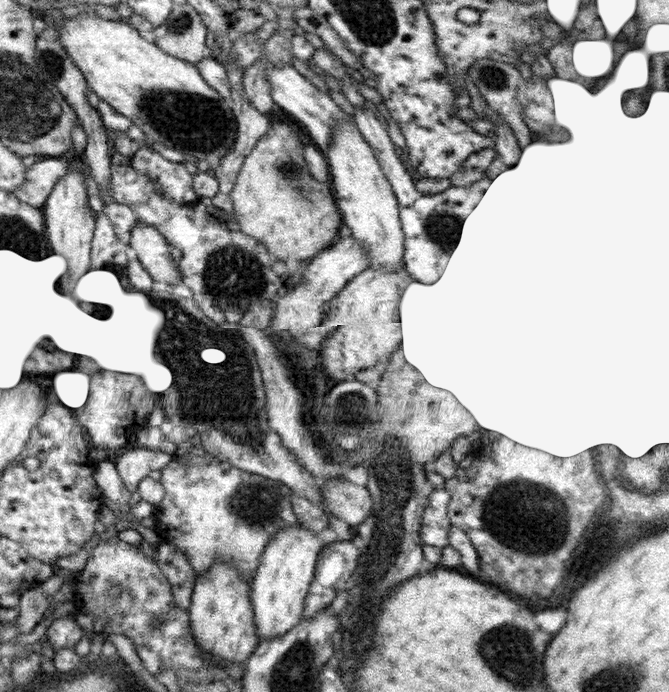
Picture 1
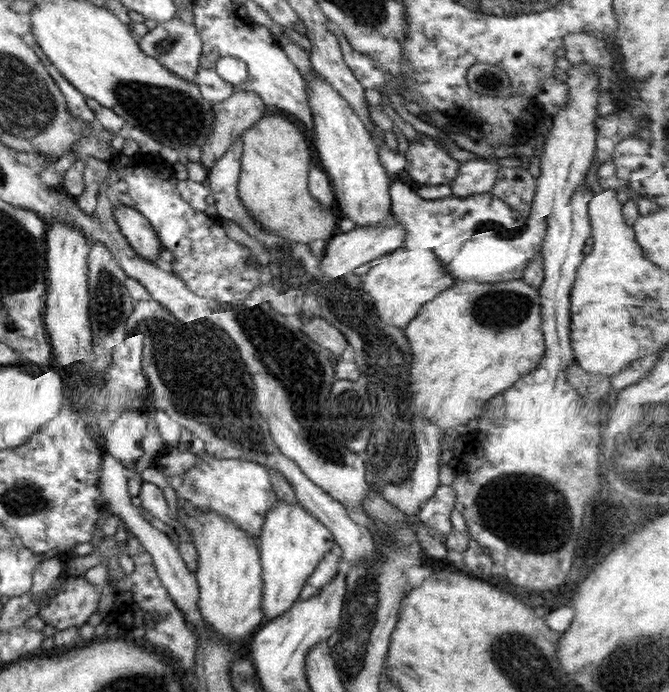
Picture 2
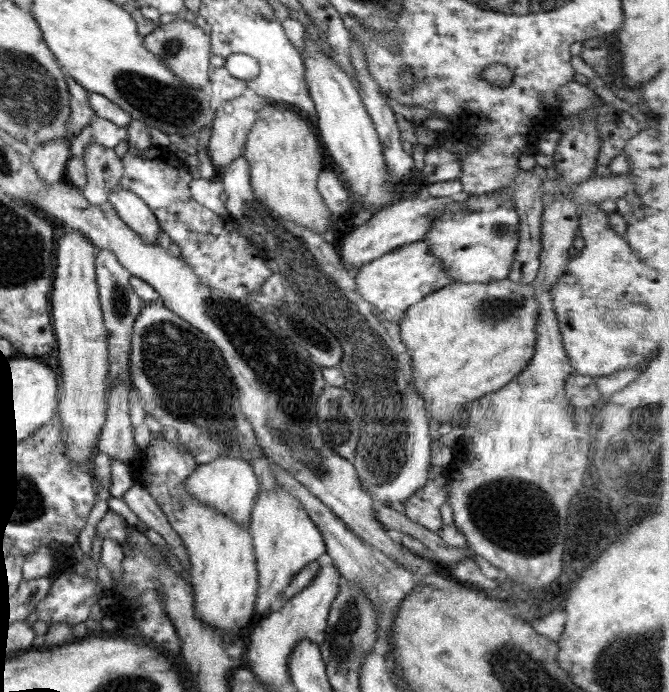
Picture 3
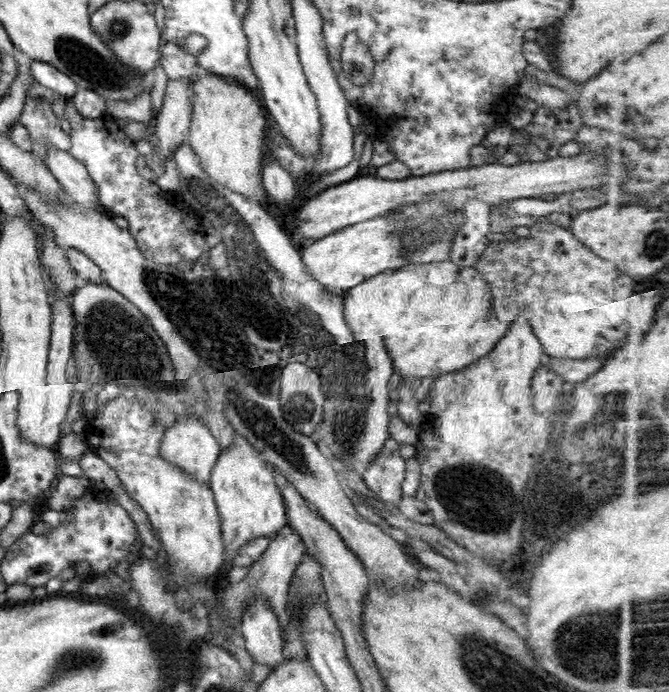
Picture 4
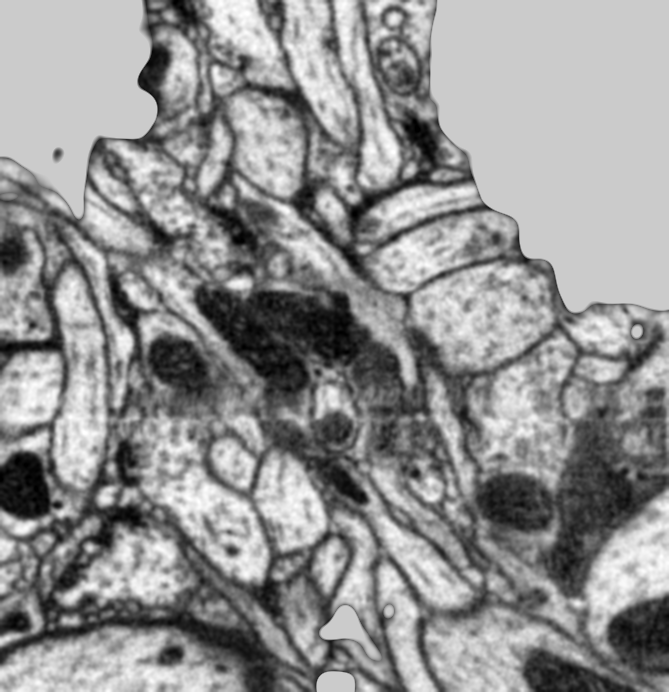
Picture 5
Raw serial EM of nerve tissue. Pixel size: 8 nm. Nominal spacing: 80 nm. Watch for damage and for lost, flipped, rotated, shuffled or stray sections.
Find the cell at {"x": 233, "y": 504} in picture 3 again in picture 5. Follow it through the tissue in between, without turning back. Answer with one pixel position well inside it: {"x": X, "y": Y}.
{"x": 231, "y": 463}

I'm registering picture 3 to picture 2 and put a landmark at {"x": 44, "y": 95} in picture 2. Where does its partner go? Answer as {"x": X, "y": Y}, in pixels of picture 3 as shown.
{"x": 54, "y": 91}

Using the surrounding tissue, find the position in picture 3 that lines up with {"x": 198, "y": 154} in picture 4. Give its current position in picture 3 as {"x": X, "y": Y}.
{"x": 251, "y": 177}

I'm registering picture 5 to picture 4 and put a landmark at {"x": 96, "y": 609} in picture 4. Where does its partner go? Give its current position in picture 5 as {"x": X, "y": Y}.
{"x": 146, "y": 637}

